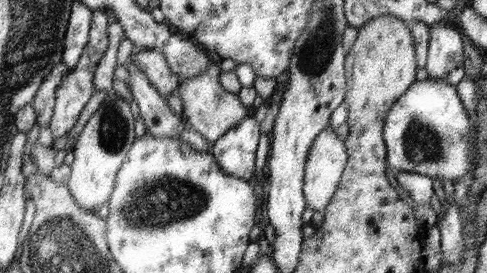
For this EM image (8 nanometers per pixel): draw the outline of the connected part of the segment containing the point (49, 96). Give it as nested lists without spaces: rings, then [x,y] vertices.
[[[63,61],[57,62],[39,86],[30,106],[34,107],[36,111],[37,124],[40,127],[49,126],[55,107],[58,87],[61,85],[63,78],[69,73],[69,70],[70,68]]]

